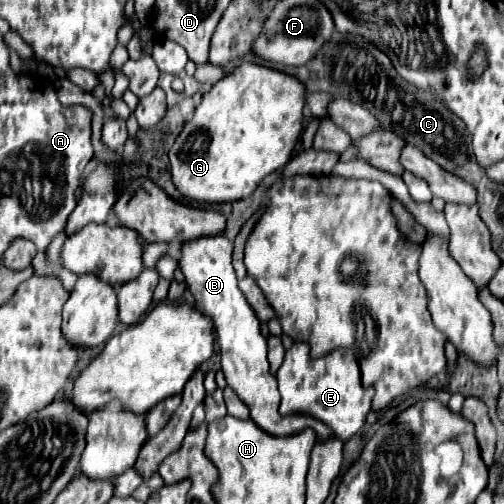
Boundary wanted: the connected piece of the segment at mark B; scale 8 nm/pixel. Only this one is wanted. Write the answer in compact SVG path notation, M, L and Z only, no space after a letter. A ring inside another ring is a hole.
M224 234L202 236L184 242L178 266L186 276L188 290L192 292L198 310L204 312L214 324L226 382L250 406L250 418L270 434L296 434L298 430L312 428L316 430L318 440L334 436L328 426L312 416L292 413L286 418L278 412L280 394L276 388L276 378L268 370L270 366L266 358L266 338L260 334L260 320L256 318L254 310L250 310L250 304L238 288L238 280L232 268L232 242L224 238Z

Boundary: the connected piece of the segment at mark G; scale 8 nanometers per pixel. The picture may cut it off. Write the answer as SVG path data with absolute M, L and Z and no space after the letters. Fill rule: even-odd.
M242 62L236 66L204 94L192 118L184 124L170 148L170 170L176 188L184 196L200 202L236 202L248 198L264 176L282 168L290 160L304 130L304 102L306 86L298 78L256 62Z

